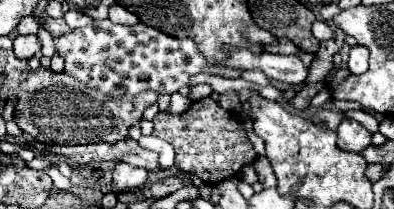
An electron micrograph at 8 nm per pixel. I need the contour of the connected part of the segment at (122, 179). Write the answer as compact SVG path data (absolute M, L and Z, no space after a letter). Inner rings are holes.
M117 163L113 169L113 187L119 191L139 189L147 183L149 171L143 167L131 167L127 163Z

